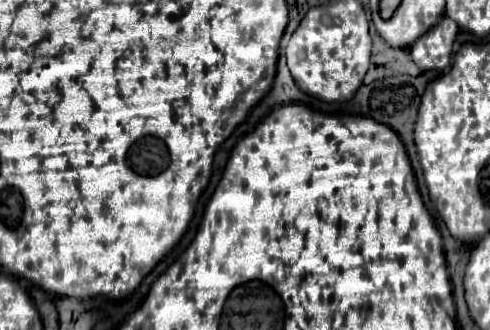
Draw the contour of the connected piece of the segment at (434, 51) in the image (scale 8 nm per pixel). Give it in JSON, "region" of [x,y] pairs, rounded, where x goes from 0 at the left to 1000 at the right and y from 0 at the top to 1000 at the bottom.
{"region":[[[906,52],[890,82],[882,82],[841,136],[841,185],[857,215],[906,215],[918,197],[931,106],[935,76],[922,58]]]}

